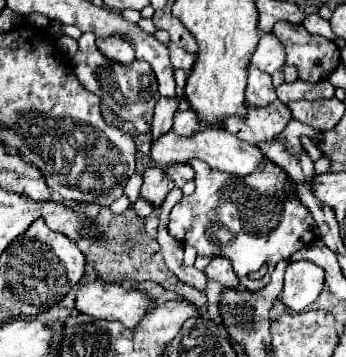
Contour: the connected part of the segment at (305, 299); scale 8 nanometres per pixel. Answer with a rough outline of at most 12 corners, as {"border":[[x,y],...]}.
{"border":[[293,262],[281,302],[305,310],[323,288],[323,268]]}

